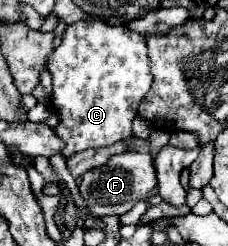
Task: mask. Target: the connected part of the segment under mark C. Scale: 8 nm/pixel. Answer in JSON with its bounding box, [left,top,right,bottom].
[48,19,152,157]

